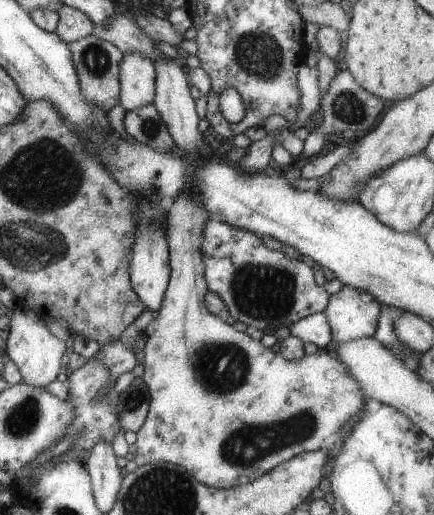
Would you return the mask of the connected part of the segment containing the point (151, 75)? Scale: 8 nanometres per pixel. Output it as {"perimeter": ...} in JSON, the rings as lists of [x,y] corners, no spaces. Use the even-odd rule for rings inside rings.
{"perimeter":[[[139,52],[125,54],[120,63],[120,100],[126,111],[139,109],[153,102],[157,72],[151,58]]]}

